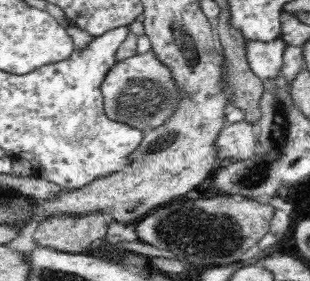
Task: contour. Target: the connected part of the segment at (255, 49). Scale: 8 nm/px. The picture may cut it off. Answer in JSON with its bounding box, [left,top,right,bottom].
[247,38,290,82]

